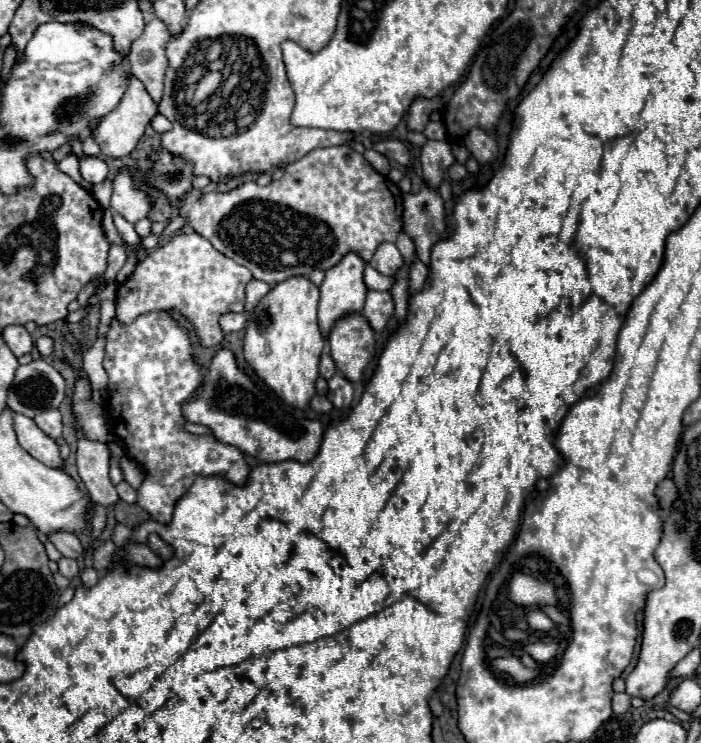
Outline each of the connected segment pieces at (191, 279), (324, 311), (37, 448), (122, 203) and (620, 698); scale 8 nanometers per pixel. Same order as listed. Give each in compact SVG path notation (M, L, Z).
M198 233L174 235L168 243L152 249L146 259L138 261L134 275L120 283L116 297L116 317L120 323L132 323L138 315L166 309L178 309L196 327L202 345L216 345L224 333L218 325L220 315L244 309L244 287L252 273L228 259Z
M348 253L340 265L332 267L320 285L318 325L328 339L334 323L350 313L360 313L366 299L364 261L356 253Z
M20 413L14 415L14 431L18 435L18 443L38 461L48 467L62 467L62 457L56 441L48 437L30 417Z
M130 169L118 171L112 185L114 185L114 193L112 193L112 201L110 201L112 211L126 217L130 223L136 223L138 219L144 219L150 213L152 203L146 197L146 193L134 189Z
M614 693L612 697L612 713L622 715L630 709L630 695L628 693Z

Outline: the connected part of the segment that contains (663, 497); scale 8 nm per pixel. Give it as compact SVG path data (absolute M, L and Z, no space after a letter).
M664 479L658 487L656 487L656 497L660 501L662 509L668 509L672 505L672 501L676 499L676 485L672 479Z

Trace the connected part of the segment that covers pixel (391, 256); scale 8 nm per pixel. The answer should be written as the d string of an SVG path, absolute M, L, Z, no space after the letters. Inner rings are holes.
M382 243L376 249L370 265L376 271L380 271L382 275L396 275L404 267L404 259L402 259L402 255L394 243Z

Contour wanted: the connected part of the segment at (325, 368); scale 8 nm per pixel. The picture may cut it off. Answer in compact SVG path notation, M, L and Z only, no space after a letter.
M326 351L326 353L322 355L322 359L320 359L320 375L322 375L324 379L330 379L334 373L336 373L336 365L334 365L330 353Z

